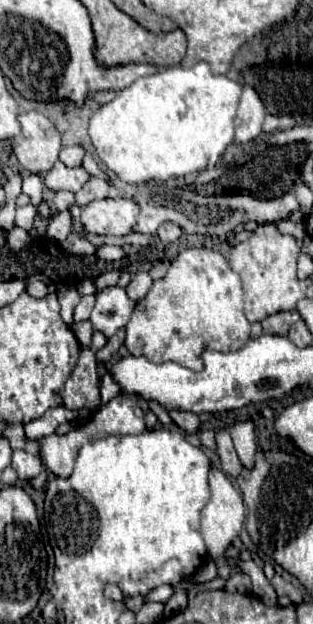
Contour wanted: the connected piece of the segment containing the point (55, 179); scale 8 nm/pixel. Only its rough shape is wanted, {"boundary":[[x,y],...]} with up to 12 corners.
{"boundary":[[56,162],[44,184],[52,192],[78,192],[90,174]]}

